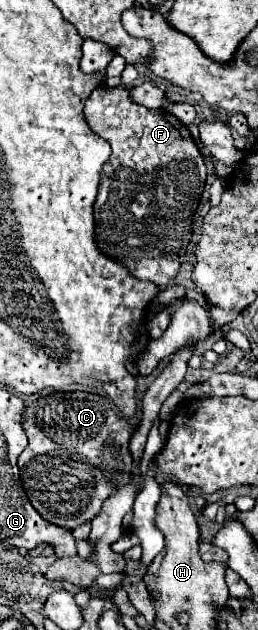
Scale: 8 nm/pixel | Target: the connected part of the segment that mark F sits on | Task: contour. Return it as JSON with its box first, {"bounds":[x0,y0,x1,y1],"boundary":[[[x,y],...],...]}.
{"bounds":[84,87,206,287],"boundary":[[[96,87],[86,101],[84,115],[90,129],[104,137],[112,147],[112,157],[102,169],[102,181],[94,203],[98,245],[106,255],[126,265],[134,277],[152,281],[160,287],[172,285],[184,261],[186,247],[192,237],[192,217],[206,185],[206,163],[194,137],[172,113],[152,111],[134,103],[130,89],[126,87]]]}

